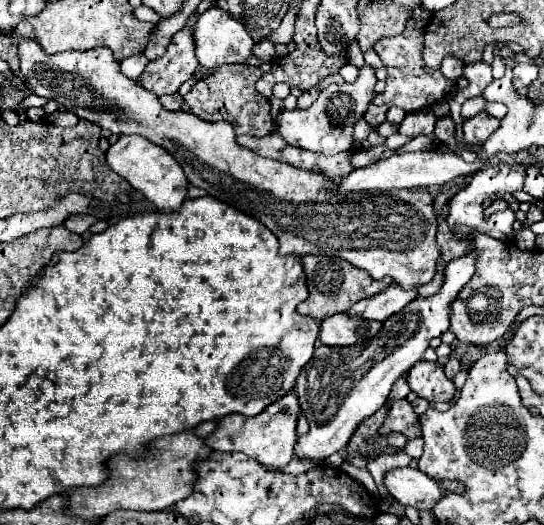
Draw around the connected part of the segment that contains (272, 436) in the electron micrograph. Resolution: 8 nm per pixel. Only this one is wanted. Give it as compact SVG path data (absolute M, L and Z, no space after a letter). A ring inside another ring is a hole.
M289 390L283 398L273 402L271 406L265 408L265 412L257 414L255 418L245 418L241 414L229 414L219 420L217 428L205 438L207 446L213 450L223 450L223 452L243 452L249 458L273 466L273 468L283 468L287 466L293 456L295 456L295 444L297 444L297 418L301 414L299 398L293 390Z

